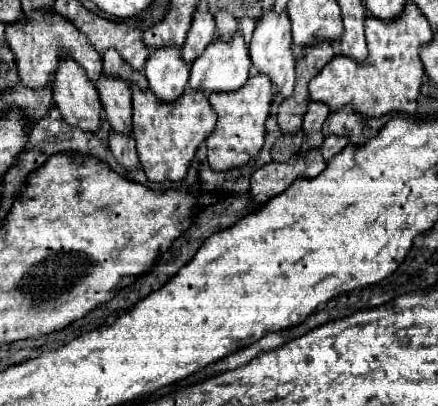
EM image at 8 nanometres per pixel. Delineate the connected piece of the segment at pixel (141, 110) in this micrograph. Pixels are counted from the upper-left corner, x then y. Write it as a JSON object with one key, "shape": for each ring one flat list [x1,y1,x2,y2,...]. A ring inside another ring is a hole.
{"shape":[[131,85,133,91,133,133,137,139,137,155,147,179,155,185,179,183,189,169,191,159,195,157,197,147,211,135,217,115,207,101,203,91,187,89,173,103,157,99,151,91,141,91,137,85]]}

